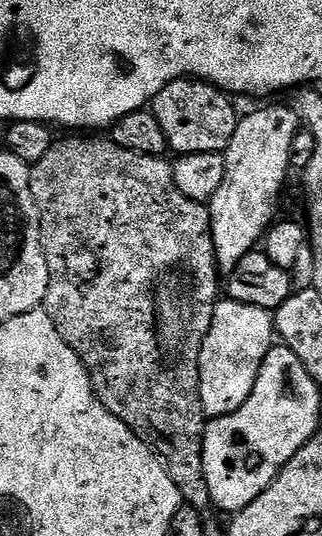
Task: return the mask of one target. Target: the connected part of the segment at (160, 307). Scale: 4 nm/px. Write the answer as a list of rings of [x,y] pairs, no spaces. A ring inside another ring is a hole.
[[[70,135],[67,141],[55,140],[54,146],[30,170],[30,186],[34,202],[38,208],[40,219],[40,239],[44,259],[48,263],[48,291],[45,308],[52,323],[60,331],[64,343],[76,351],[76,355],[90,370],[90,382],[94,395],[116,419],[120,419],[139,437],[145,445],[149,445],[165,465],[172,483],[180,491],[185,504],[206,511],[212,502],[208,491],[208,479],[204,475],[204,459],[202,458],[202,440],[206,434],[208,418],[202,411],[200,399],[200,351],[204,347],[204,339],[208,335],[208,327],[212,327],[212,315],[220,300],[220,270],[218,260],[212,247],[210,234],[210,210],[201,201],[193,201],[185,197],[174,186],[174,166],[165,156],[153,157],[136,151],[128,151],[120,147],[112,139],[102,135]]]

